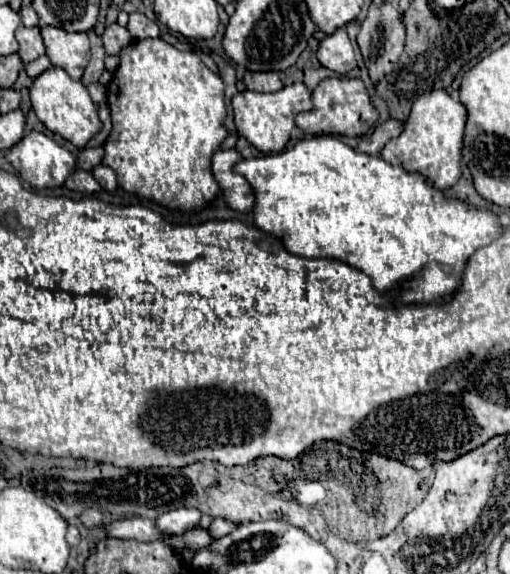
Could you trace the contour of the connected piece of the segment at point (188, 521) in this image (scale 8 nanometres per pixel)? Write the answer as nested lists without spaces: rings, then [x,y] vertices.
[[[177,508],[177,510],[169,510],[161,516],[157,516],[155,526],[165,536],[181,536],[187,530],[195,528],[199,518],[201,518],[201,512],[197,512],[193,508]]]

